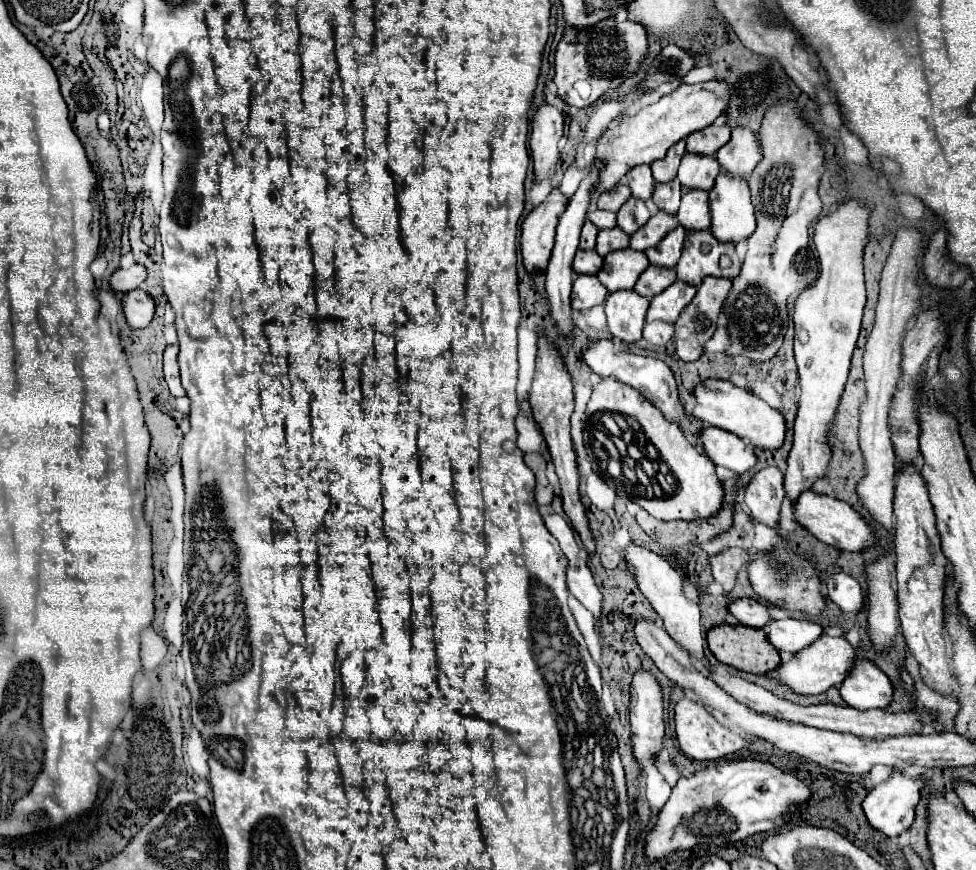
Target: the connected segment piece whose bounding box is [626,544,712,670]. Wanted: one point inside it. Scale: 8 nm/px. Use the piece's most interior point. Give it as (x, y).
(659, 582)

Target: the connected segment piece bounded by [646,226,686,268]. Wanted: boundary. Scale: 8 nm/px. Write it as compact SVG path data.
M682 226L674 228L670 234L666 234L656 248L650 248L646 252L650 264L664 266L664 268L674 268L676 262L680 260L684 238L686 238L686 230Z

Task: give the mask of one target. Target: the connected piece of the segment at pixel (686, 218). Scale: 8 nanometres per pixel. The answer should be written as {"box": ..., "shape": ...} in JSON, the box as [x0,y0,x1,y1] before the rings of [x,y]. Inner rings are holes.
{"box":[676,190,710,232],"shape":[[[684,190],[682,204],[680,204],[676,218],[688,232],[708,230],[710,228],[708,192],[704,192],[704,190]]]}

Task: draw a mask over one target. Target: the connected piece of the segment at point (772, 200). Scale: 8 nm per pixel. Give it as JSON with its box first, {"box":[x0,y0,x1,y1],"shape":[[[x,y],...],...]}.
{"box":[728,100,824,362],"shape":[[[780,100],[774,104],[758,132],[762,146],[762,162],[756,164],[748,186],[752,192],[752,204],[756,212],[756,230],[748,238],[748,252],[742,262],[742,272],[734,278],[734,286],[728,294],[728,330],[730,330],[730,356],[746,356],[754,362],[770,360],[782,346],[782,338],[788,330],[788,298],[794,292],[806,290],[818,278],[818,262],[810,244],[808,228],[818,220],[822,202],[818,196],[820,168],[824,160],[822,144],[816,132],[800,118],[794,100]]]}

